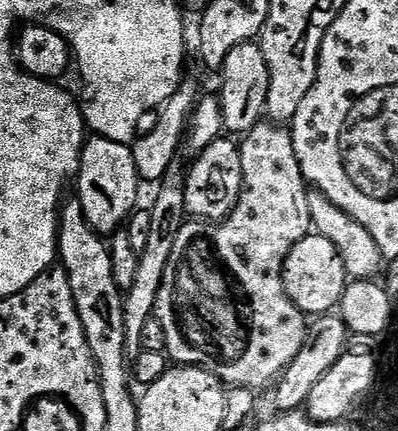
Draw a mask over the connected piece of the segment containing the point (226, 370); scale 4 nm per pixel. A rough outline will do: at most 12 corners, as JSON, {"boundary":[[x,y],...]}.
{"boundary":[[289,131],[241,141],[154,311],[175,365],[269,389],[306,345],[282,267],[311,235]]}

